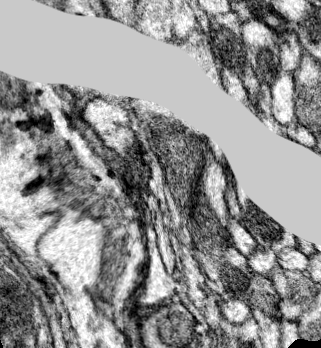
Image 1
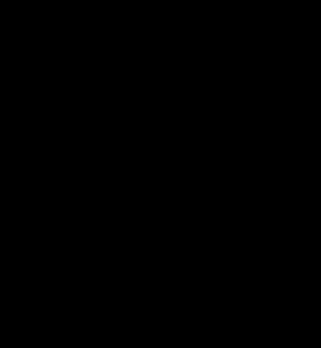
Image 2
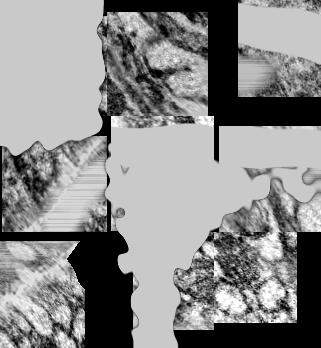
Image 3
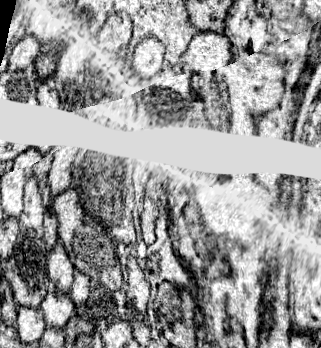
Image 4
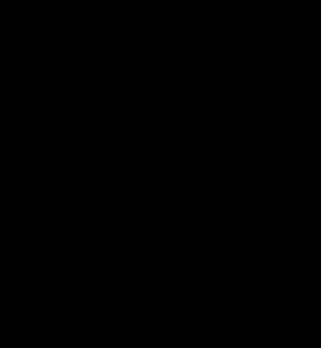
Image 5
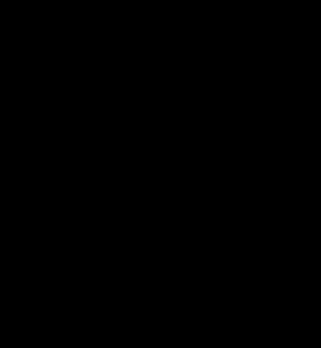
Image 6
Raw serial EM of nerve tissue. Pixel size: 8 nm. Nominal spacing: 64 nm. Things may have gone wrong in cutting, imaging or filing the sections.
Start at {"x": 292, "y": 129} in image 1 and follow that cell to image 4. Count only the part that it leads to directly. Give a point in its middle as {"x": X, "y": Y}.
{"x": 3, "y": 246}

